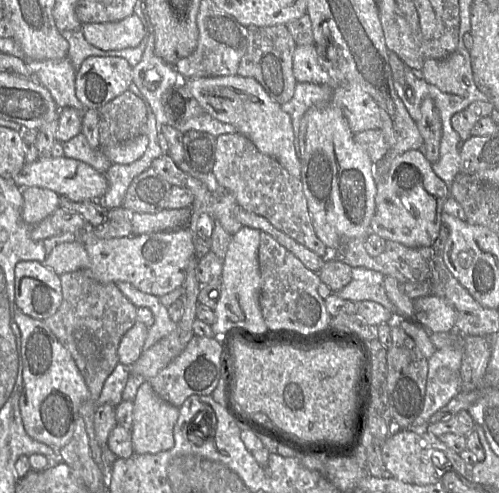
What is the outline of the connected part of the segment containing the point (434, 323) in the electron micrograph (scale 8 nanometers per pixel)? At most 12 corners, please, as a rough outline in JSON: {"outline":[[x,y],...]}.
{"outline":[[428,295],[413,300],[414,318],[430,333],[454,331],[455,309]]}

